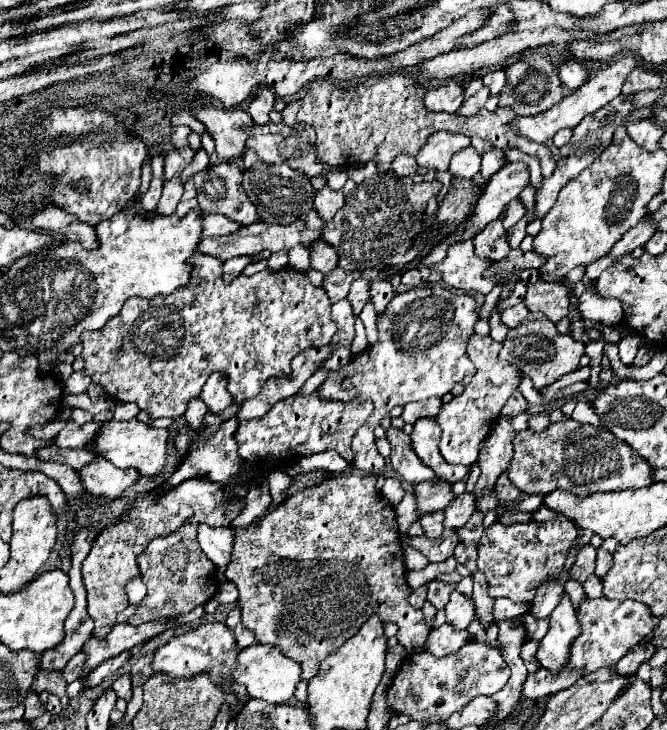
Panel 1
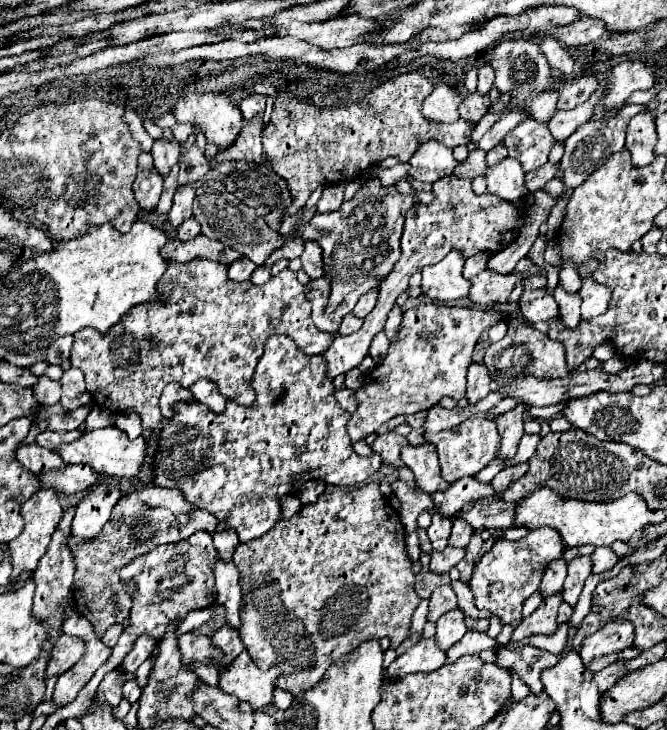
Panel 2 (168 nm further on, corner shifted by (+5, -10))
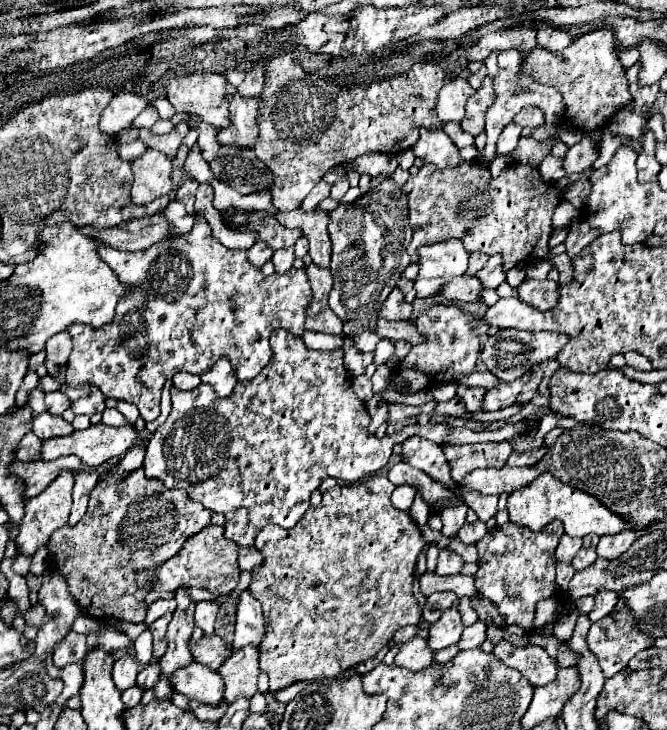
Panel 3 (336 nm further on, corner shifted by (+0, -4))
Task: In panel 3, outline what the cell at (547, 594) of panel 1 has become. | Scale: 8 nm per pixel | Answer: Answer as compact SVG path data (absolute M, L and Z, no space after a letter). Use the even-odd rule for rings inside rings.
M567 534L561 536L561 542L555 550L555 558L557 562L565 562L565 564L571 564L573 556L579 552L581 548L581 538L569 538Z

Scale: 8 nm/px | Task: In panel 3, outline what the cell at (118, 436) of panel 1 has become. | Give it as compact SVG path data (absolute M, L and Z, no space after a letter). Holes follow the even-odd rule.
M99 422L99 424L91 424L87 430L75 430L69 436L57 436L57 438L45 440L43 442L43 460L55 460L59 456L75 454L77 458L83 460L85 466L97 468L111 458L125 456L137 444L137 438L139 436L137 436L137 430L133 426L107 426L107 424Z

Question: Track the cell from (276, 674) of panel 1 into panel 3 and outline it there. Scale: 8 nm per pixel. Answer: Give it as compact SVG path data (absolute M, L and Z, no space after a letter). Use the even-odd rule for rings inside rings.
M243 646L233 652L229 660L217 670L225 682L225 700L231 704L237 698L253 698L257 694L259 680L259 650L257 646Z

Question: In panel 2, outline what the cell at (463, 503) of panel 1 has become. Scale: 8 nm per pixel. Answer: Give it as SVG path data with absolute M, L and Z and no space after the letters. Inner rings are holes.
M454 518L454 528L452 528L452 536L450 536L450 546L468 546L470 538L474 534L474 528L460 518Z

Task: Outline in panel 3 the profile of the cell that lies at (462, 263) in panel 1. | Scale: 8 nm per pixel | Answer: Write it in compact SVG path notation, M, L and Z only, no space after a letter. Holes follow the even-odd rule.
M457 238L423 246L419 252L419 276L415 278L417 298L439 296L449 280L465 274L467 260L469 252Z

